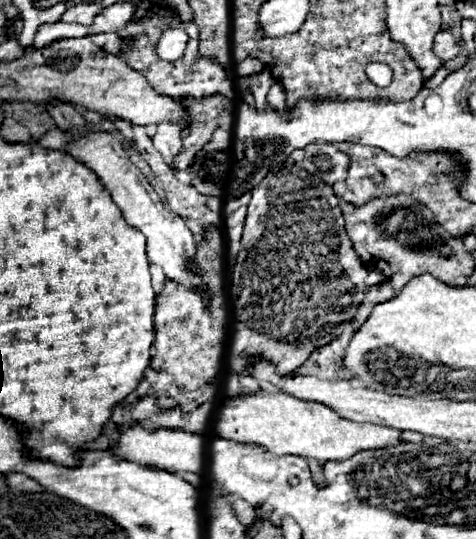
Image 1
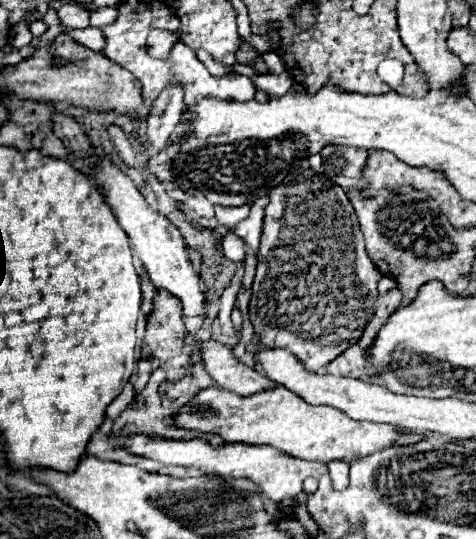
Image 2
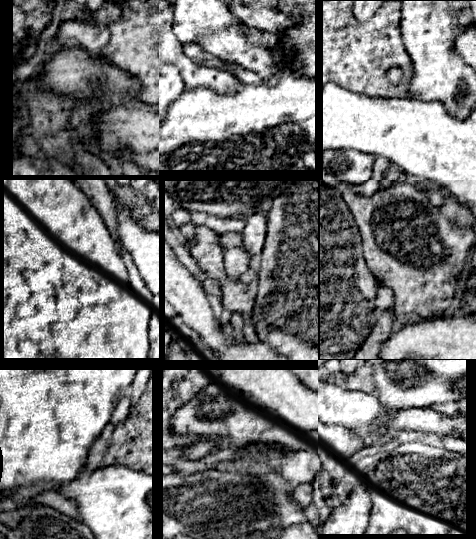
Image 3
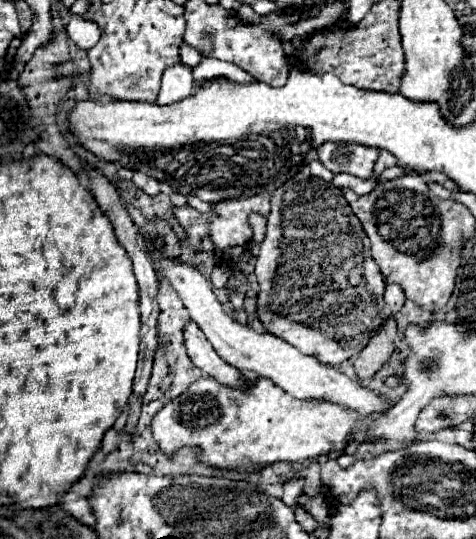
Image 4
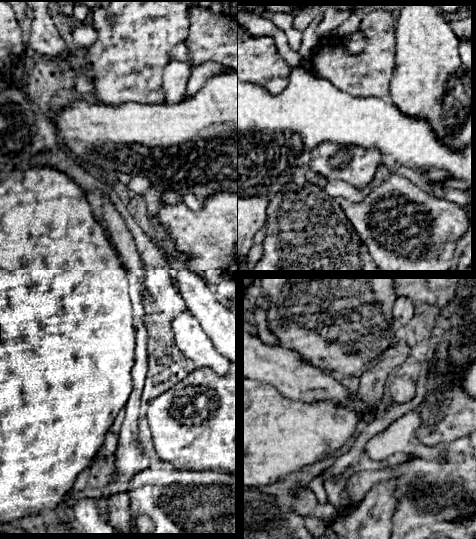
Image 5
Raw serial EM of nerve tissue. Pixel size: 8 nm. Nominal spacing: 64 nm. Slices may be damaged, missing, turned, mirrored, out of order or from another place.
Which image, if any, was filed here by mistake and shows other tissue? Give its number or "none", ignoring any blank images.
none

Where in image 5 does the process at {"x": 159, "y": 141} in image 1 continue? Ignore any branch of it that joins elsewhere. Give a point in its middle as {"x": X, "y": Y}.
{"x": 175, "y": 80}

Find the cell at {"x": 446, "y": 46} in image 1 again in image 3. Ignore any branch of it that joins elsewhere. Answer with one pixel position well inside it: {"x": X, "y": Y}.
{"x": 475, "y": 50}

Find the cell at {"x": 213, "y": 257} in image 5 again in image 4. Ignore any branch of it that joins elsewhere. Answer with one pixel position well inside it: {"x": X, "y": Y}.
{"x": 228, "y": 225}

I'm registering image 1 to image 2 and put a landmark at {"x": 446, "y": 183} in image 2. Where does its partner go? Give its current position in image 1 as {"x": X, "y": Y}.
{"x": 440, "y": 182}

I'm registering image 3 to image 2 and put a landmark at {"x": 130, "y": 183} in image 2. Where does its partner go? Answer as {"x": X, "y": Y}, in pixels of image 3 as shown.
{"x": 126, "y": 193}

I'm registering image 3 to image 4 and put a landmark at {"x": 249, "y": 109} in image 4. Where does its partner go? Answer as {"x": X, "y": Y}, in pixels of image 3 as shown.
{"x": 242, "y": 105}

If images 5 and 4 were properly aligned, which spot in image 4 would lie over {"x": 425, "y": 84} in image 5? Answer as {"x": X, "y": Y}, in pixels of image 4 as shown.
{"x": 430, "y": 78}

